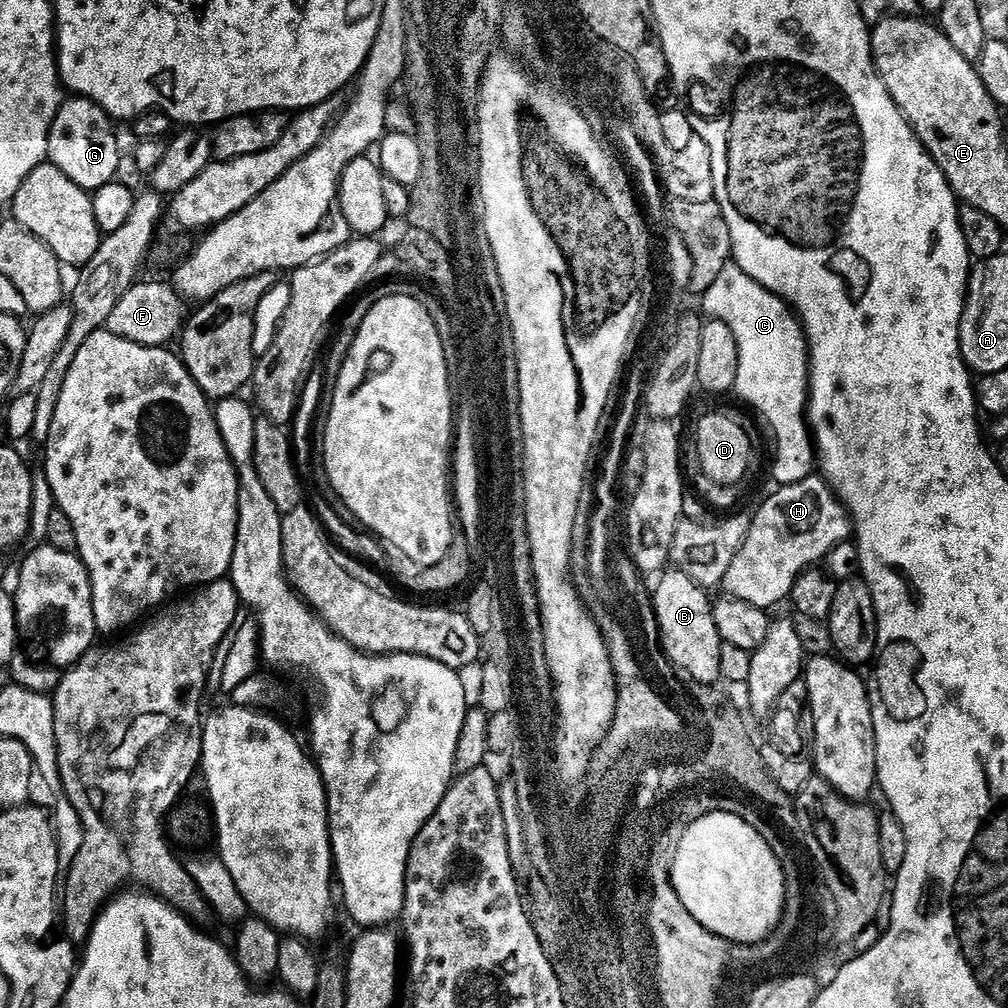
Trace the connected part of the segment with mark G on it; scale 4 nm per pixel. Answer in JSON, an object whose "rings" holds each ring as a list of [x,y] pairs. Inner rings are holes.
{"rings":[[[68,98],[61,104],[54,122],[53,130],[66,130],[68,150],[74,156],[56,156],[50,162],[70,178],[79,188],[91,194],[96,189],[113,183],[117,179],[116,171],[120,168],[120,140],[116,137],[117,125],[102,106],[92,100]]]}

